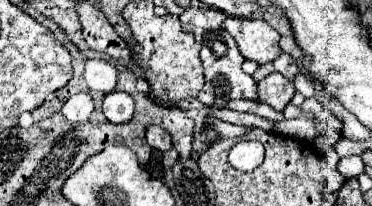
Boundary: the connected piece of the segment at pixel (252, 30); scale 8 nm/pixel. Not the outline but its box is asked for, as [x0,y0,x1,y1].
[223,18,279,64]

